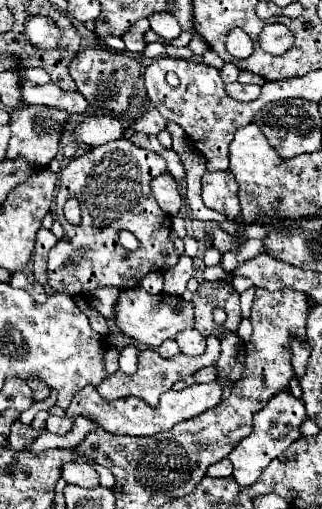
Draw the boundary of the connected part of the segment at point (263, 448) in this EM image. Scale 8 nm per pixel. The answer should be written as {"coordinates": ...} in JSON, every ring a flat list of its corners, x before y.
{"coordinates":[[278,393,270,399,270,403,258,411,254,415,254,429,248,437,244,437,240,441,240,445,236,449,232,449,232,453,228,455,228,459,234,465,234,473,232,477,240,483,240,485,252,485,256,483,256,479,260,477,262,469,270,465,272,459,278,457,278,425,300,425,306,419,306,411,302,405,302,399,292,397,290,393]]}

